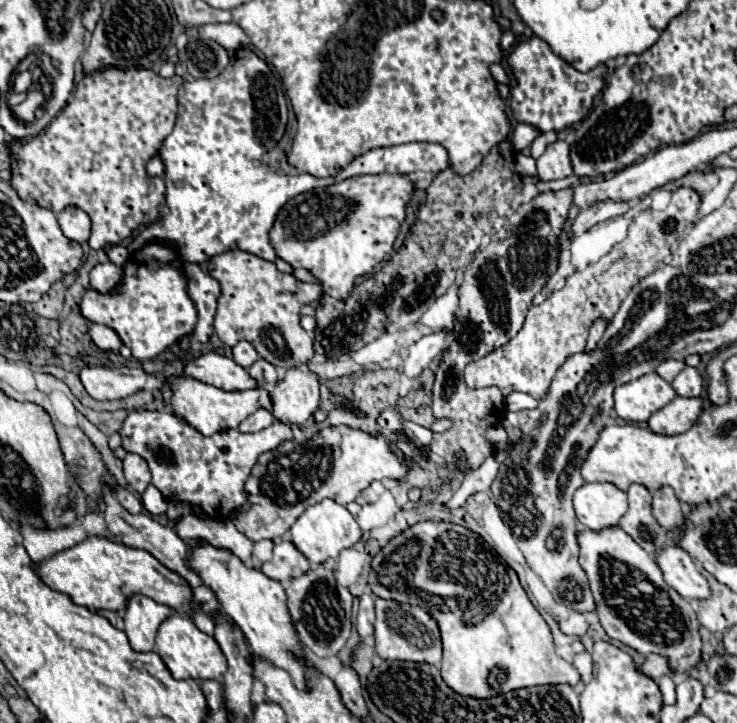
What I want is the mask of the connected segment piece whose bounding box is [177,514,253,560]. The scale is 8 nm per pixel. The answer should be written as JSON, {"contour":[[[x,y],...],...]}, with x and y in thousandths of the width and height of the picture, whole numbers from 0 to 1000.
{"contour":[[[248,714],[240,725],[240,739],[254,750],[259,744],[278,744],[294,758],[308,758],[327,775],[338,775],[343,763],[343,750],[330,741],[316,722],[305,716],[281,714]]]}

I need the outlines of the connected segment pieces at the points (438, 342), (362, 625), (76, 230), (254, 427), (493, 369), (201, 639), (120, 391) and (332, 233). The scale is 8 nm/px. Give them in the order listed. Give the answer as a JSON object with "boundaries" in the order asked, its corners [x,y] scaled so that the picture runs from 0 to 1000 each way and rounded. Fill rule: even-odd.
{"boundaries":[[[[598,456],[598,459],[588,459],[582,465],[574,465],[569,473],[560,476],[558,481],[558,490],[547,506],[547,517],[552,523],[566,523],[574,509],[582,506],[582,501],[601,487],[601,476],[604,476],[604,467],[607,467],[607,459]]],[[[493,822],[490,835],[487,835],[487,849],[484,849],[484,874],[493,885],[506,877],[506,860],[509,860],[506,827],[501,822]]],[[[88,288],[83,296],[80,296],[80,313],[83,313],[83,318],[85,318],[85,324],[94,329],[94,332],[99,332],[99,335],[104,335],[104,337],[115,337],[118,332],[121,332],[121,326],[123,326],[123,304],[121,304],[121,299],[113,293],[113,290],[107,290],[107,288]]],[[[349,567],[324,586],[324,598],[351,598],[370,586],[370,573],[365,567]]],[[[919,260],[913,266],[910,282],[902,290],[875,290],[853,310],[851,329],[832,340],[832,346],[815,357],[815,362],[796,368],[788,376],[777,376],[764,398],[750,401],[750,407],[729,423],[720,423],[710,454],[685,479],[661,490],[653,498],[634,503],[631,528],[636,537],[674,534],[682,548],[693,542],[712,542],[726,553],[742,545],[742,537],[769,498],[769,492],[788,487],[794,481],[799,454],[807,443],[818,440],[829,445],[843,418],[851,412],[856,398],[881,382],[889,368],[910,349],[910,337],[919,335],[938,302],[946,302],[951,285],[951,271],[938,260]]],[[[232,849],[213,874],[213,905],[221,910],[227,924],[232,927],[235,938],[265,938],[265,941],[289,941],[300,938],[308,927],[308,913],[297,896],[297,891],[273,874],[256,855],[248,855],[243,849]]],[[[115,509],[110,528],[129,553],[161,553],[194,539],[199,517],[194,509]]],[[[512,241],[512,243],[482,243],[444,260],[427,260],[395,274],[373,302],[368,315],[368,340],[373,351],[392,362],[398,373],[419,373],[436,393],[438,404],[468,415],[487,382],[503,376],[533,343],[541,321],[541,310],[550,302],[550,282],[560,266],[560,252],[544,241]]]]}

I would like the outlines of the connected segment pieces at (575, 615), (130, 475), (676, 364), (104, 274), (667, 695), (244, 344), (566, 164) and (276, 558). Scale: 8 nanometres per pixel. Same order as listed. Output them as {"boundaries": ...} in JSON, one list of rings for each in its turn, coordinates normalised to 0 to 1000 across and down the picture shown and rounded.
{"boundaries":[[[[780,844],[772,849],[772,855],[767,860],[761,860],[761,871],[772,880],[791,880],[796,874],[796,869],[799,869],[799,863],[796,863],[794,852]]],[[[172,628],[170,636],[167,636],[167,653],[170,653],[170,661],[172,667],[186,678],[186,680],[194,680],[199,675],[199,669],[205,667],[205,653],[199,647],[199,639],[191,633],[191,631],[183,631],[183,628]]],[[[900,498],[900,503],[894,503],[894,509],[891,509],[891,517],[900,520],[900,526],[913,528],[913,523],[916,523],[927,509],[929,509],[929,503],[921,501],[921,498]]],[[[153,362],[132,365],[123,373],[121,398],[129,398],[132,404],[151,404],[151,398],[156,398],[156,393],[161,393],[161,387],[167,387],[167,371],[164,368],[156,368]]],[[[900,935],[900,938],[891,941],[891,946],[894,946],[894,954],[900,960],[900,971],[916,974],[916,946],[913,946],[913,941],[908,935]]],[[[327,470],[316,479],[316,498],[330,506],[330,509],[338,509],[343,501],[349,501],[351,490],[346,487],[346,481],[335,473],[335,470]]],[[[756,194],[742,202],[734,219],[729,219],[729,243],[734,249],[756,249],[775,243],[775,221],[772,221],[772,199]]],[[[392,744],[373,750],[370,772],[354,783],[354,791],[379,805],[389,805],[419,788],[419,775],[395,752]]]]}

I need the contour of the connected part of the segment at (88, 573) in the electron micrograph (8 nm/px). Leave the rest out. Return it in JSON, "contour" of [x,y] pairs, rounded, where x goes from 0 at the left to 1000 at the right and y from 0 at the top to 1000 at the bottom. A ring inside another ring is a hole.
{"contour":[[[123,741],[104,755],[69,769],[56,783],[45,780],[45,786],[66,813],[96,824],[102,835],[115,841],[159,846],[172,841],[172,830],[178,824],[194,822],[237,846],[246,846],[251,835],[259,844],[273,844],[273,835],[262,830],[259,811],[240,791],[224,786],[202,763],[194,763],[191,758],[172,758],[170,752],[153,750],[151,744]]]}

